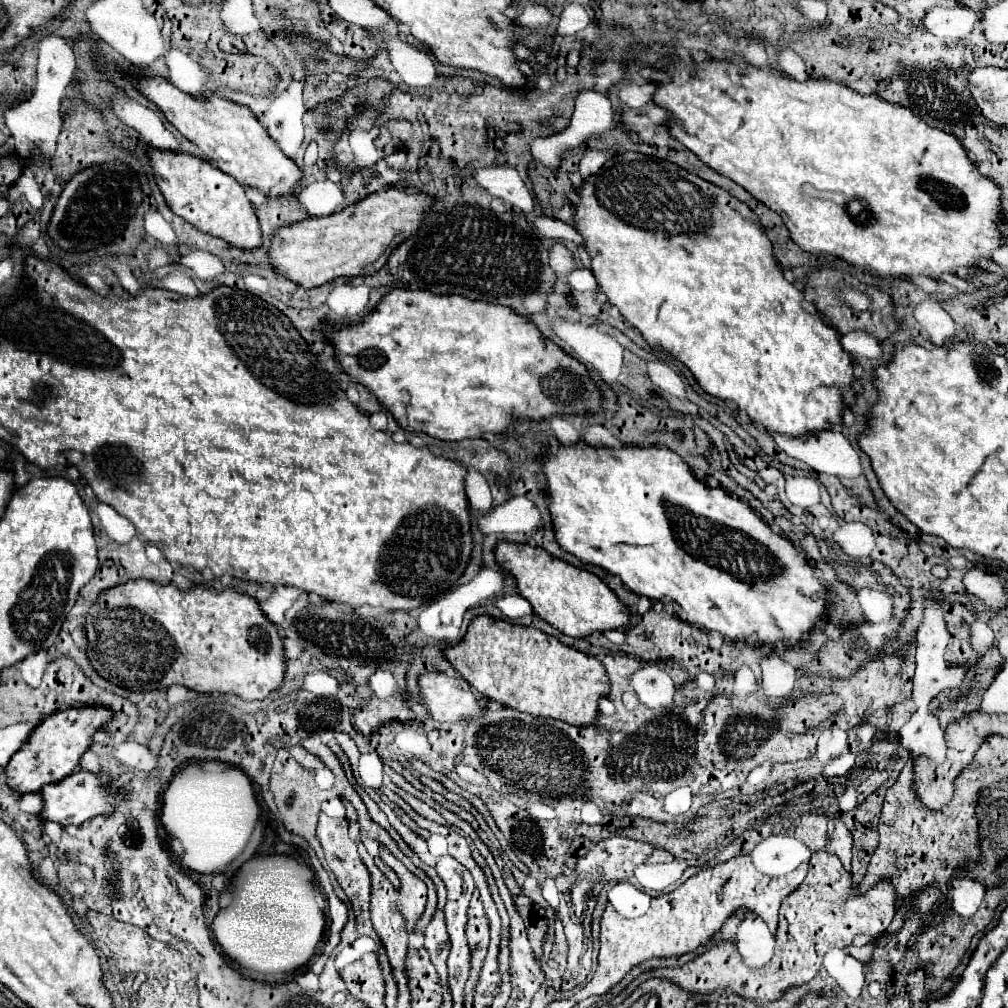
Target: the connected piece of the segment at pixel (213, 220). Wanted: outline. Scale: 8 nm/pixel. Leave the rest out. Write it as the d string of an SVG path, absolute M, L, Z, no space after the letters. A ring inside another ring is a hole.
M151 150L151 160L157 184L175 214L185 218L197 230L221 238L235 248L241 250L261 248L263 238L259 218L255 214L251 200L245 194L245 188L233 176L221 172L211 162L185 152Z

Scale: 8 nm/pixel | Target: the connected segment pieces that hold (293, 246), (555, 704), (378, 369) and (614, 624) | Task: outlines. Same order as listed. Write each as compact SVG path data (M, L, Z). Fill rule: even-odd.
M405 188L379 190L341 212L283 226L273 236L269 258L283 276L305 288L333 282L339 276L369 276L381 270L389 254L419 230L431 208L427 194L409 194Z
M491 616L473 618L465 638L457 646L445 648L445 656L457 668L457 672L461 672L461 676L485 698L519 712L527 712L535 718L553 718L573 726L593 724L599 716L599 700L607 698L611 692L607 670L597 658L561 644L557 638L541 630L513 626L505 620L491 620Z
M395 288L361 324L327 330L327 336L353 382L367 386L403 428L427 432L439 440L481 438L487 432L503 434L517 420L583 416L597 412L603 402L603 392L585 364L545 338L529 318L497 304Z
M499 542L495 548L495 558L501 568L515 576L519 594L531 602L533 612L537 612L537 616L567 636L585 638L591 634L603 634L605 630L619 630L629 624L629 608L599 576L575 568L551 556L543 548Z

